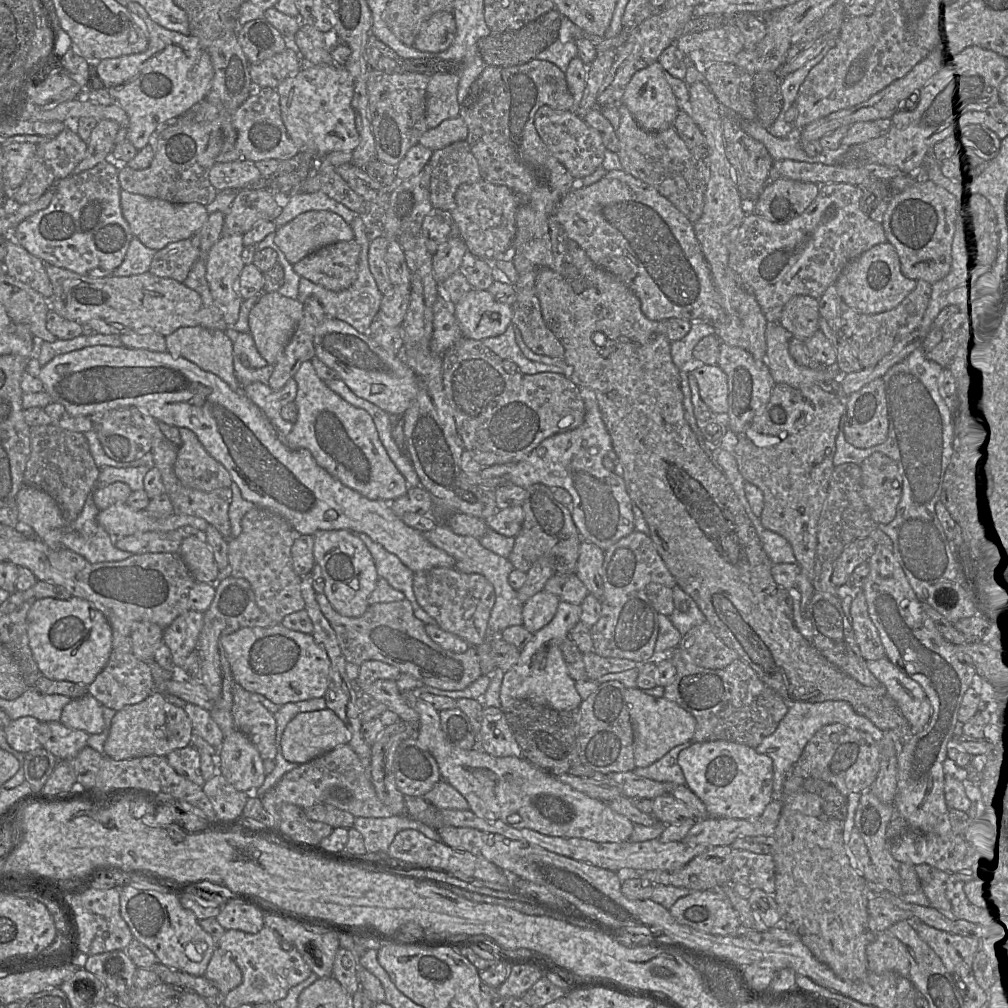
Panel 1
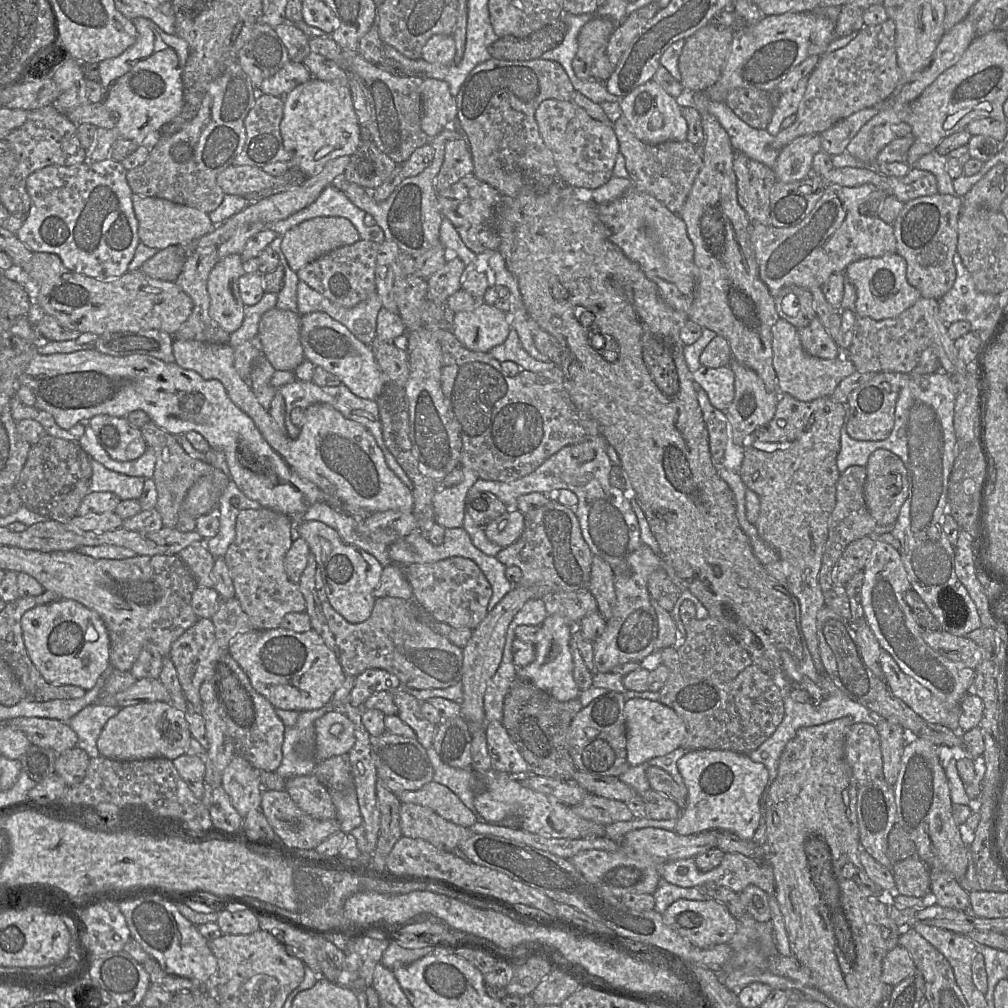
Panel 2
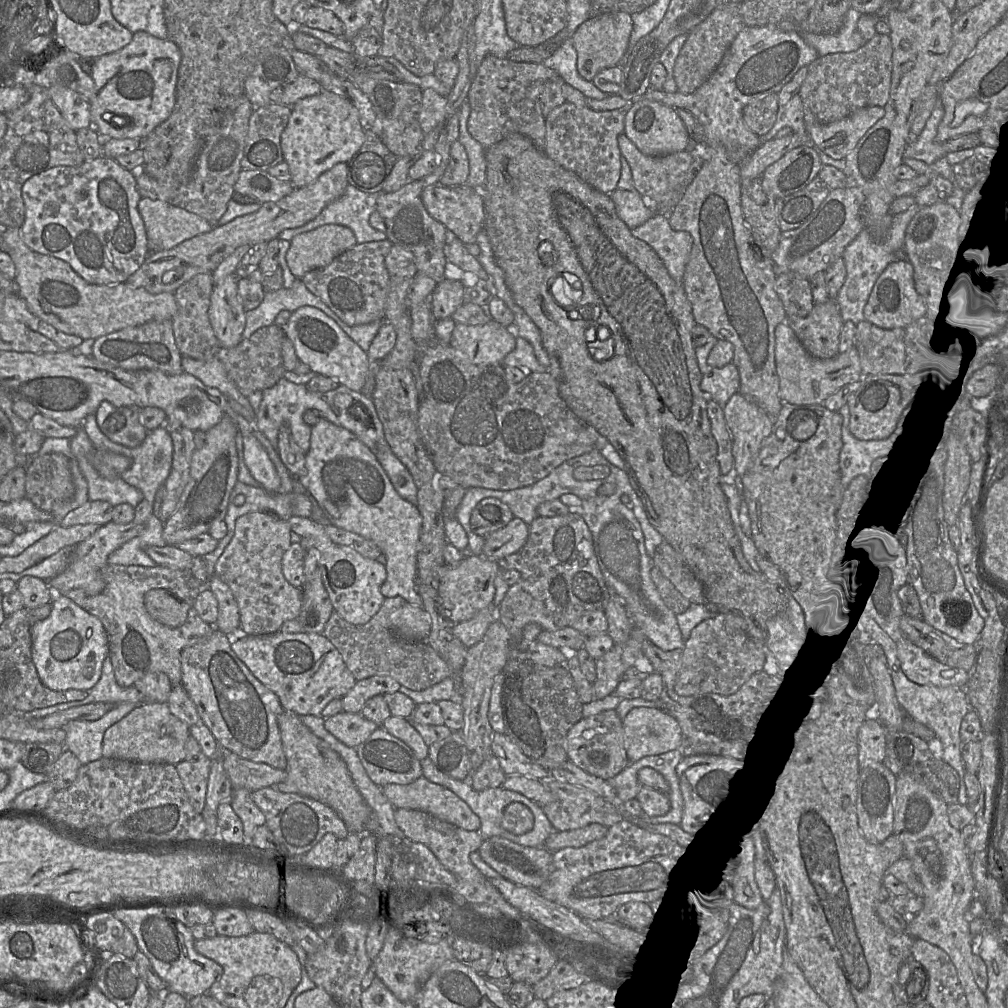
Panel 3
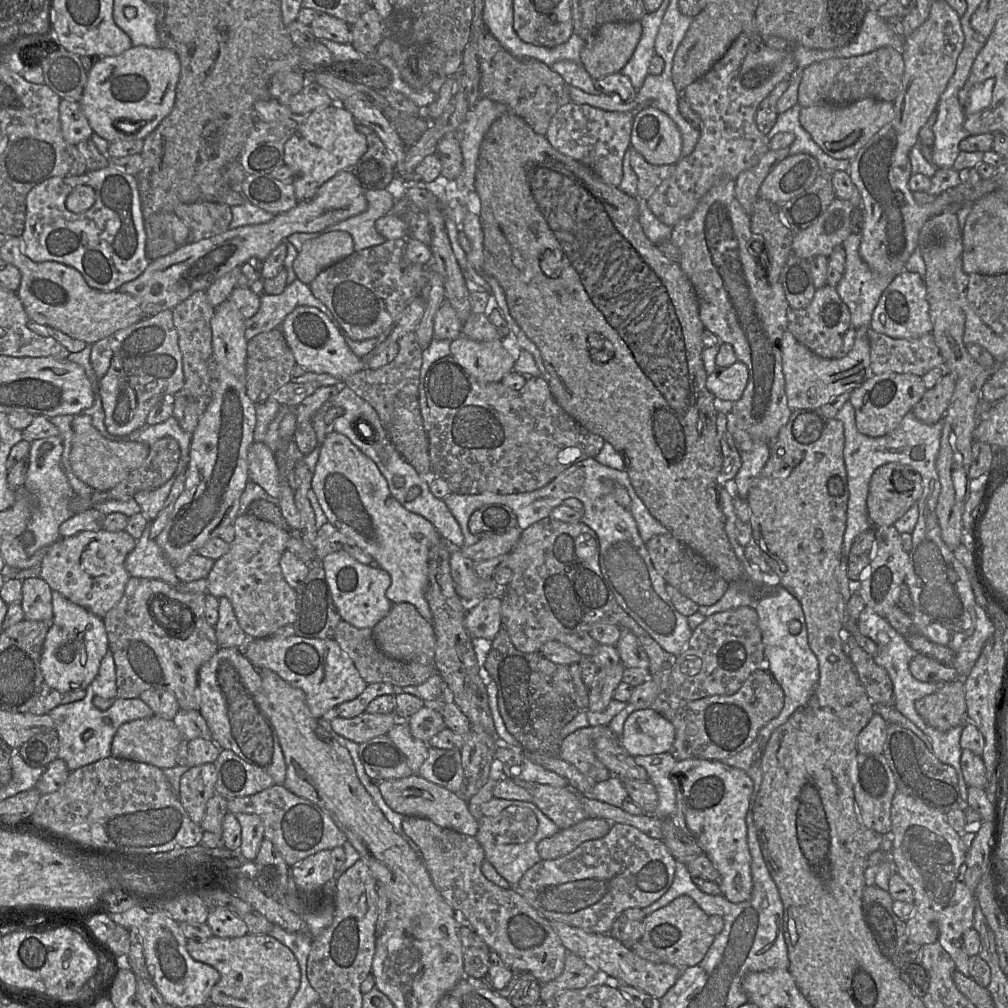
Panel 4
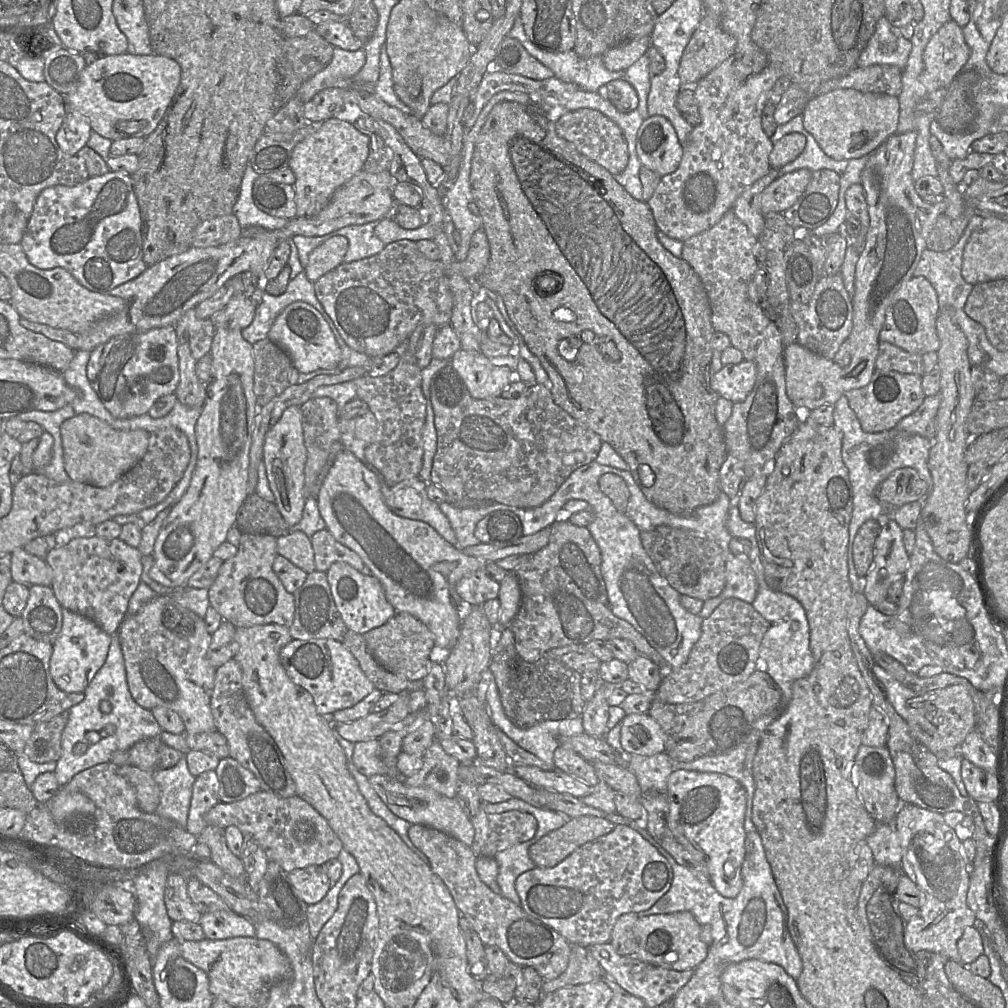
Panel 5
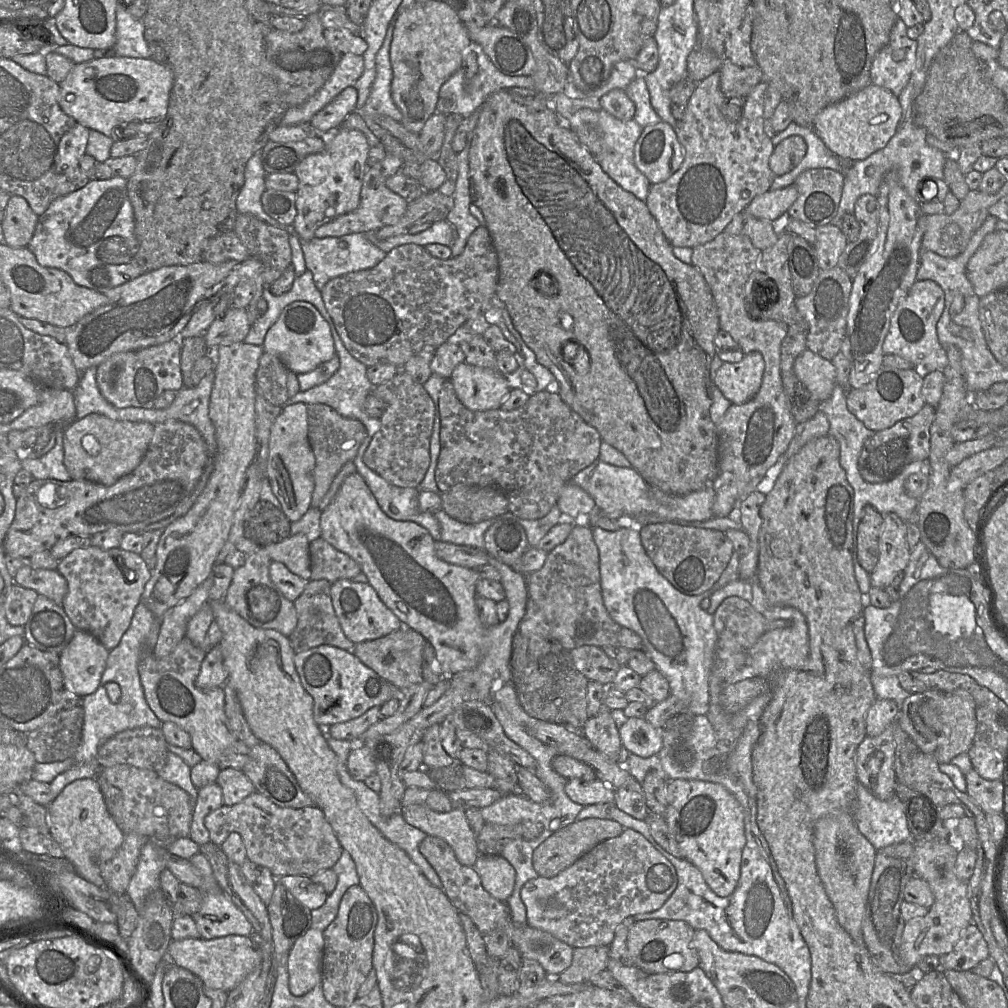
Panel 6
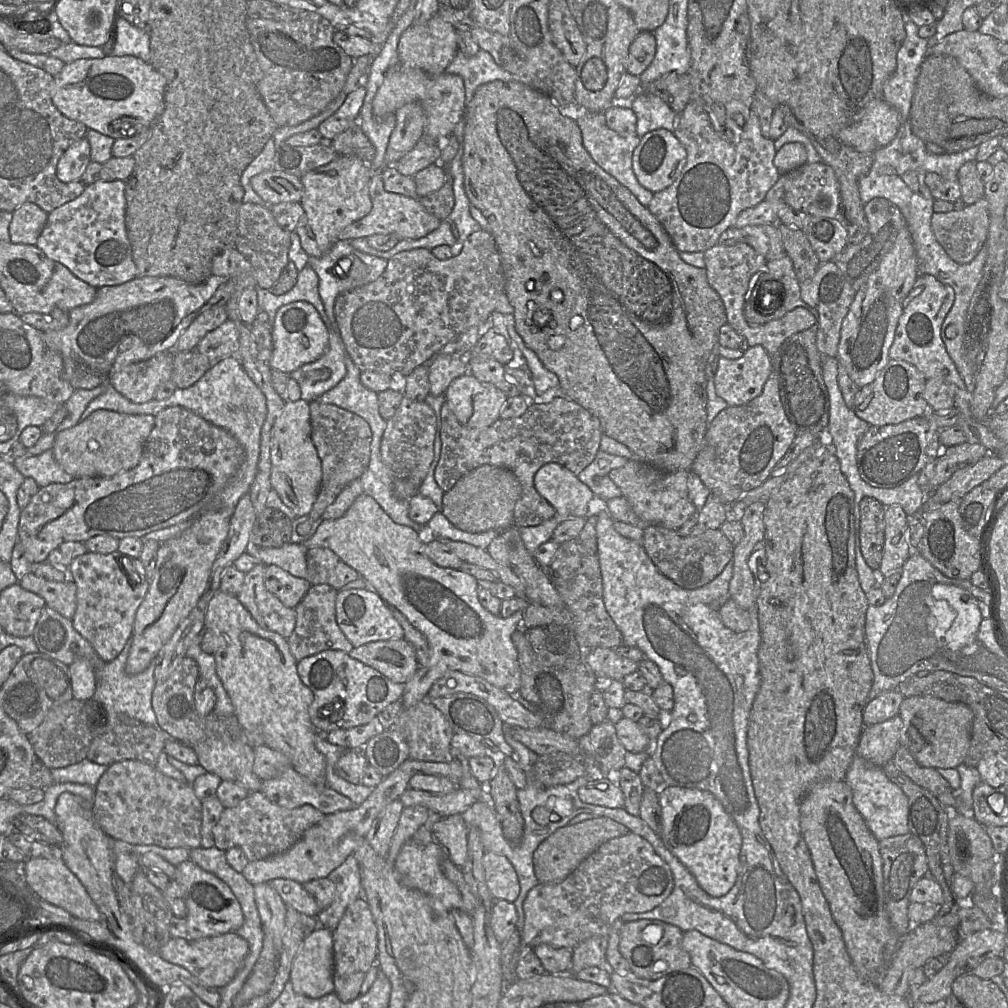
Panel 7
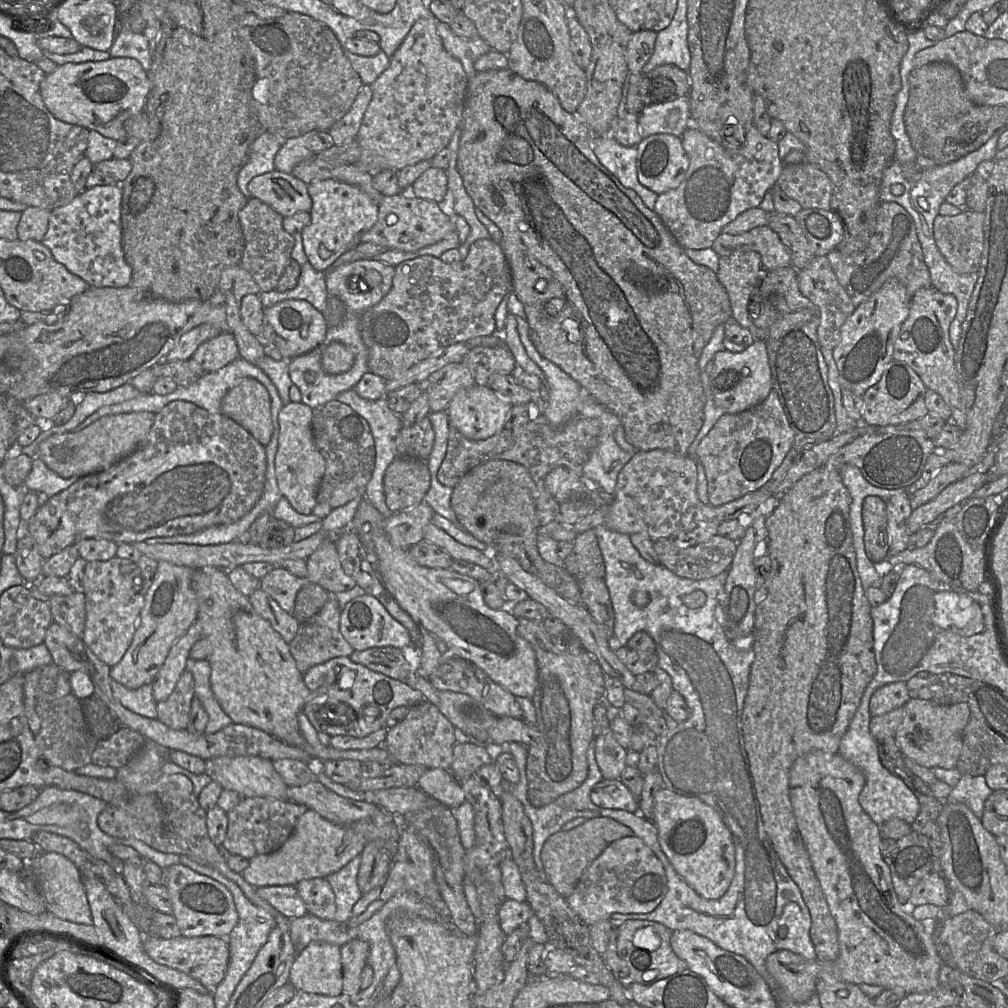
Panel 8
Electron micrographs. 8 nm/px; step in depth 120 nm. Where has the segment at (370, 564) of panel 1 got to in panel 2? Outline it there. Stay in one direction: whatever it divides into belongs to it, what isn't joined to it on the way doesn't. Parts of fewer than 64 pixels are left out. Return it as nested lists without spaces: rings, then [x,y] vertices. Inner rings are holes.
[[[308,521],[295,524],[295,530],[309,545],[316,563],[322,569],[322,580],[328,602],[332,608],[351,624],[366,621],[372,614],[376,598],[374,591],[378,587],[384,567],[378,560],[366,551],[345,543],[338,532],[320,521]]]

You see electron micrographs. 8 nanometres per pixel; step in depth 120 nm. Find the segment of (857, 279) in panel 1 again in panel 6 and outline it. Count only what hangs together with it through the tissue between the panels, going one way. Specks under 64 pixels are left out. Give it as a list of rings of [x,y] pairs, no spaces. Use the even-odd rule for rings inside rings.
[[[917,280],[899,302],[890,319],[888,333],[882,345],[884,355],[898,355],[914,365],[916,371],[943,371],[948,365],[944,347],[937,336],[937,323],[945,307],[943,289],[934,281]]]

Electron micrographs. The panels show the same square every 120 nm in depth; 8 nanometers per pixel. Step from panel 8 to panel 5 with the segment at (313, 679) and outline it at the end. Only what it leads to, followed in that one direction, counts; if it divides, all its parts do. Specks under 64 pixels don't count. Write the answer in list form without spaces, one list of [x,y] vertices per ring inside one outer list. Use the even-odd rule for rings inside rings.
[[[292,639],[281,649],[280,661],[291,681],[311,694],[321,716],[351,708],[375,689],[352,653],[333,639]]]

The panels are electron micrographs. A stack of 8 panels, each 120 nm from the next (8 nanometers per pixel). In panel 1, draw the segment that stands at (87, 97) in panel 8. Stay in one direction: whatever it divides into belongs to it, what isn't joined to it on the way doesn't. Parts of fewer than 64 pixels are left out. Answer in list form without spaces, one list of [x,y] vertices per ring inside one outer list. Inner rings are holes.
[[[137,2],[128,3],[126,8],[144,25],[148,36],[147,49],[141,53],[91,63],[95,65],[97,75],[102,80],[104,88],[115,100],[115,104],[127,113],[129,117],[127,141],[139,151],[149,143],[151,135],[160,124],[181,117],[193,105],[205,99],[212,86],[214,68],[207,48],[201,46],[196,36],[191,34],[183,35],[163,28],[155,23],[146,10]]]

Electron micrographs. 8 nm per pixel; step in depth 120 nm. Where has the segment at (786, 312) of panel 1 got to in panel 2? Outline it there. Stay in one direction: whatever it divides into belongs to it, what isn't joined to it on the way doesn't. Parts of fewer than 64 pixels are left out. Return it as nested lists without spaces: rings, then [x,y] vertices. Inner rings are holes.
[[[786,286],[781,288],[774,298],[779,317],[792,324],[796,329],[808,326],[817,317],[812,292],[806,288]],[[787,295],[795,295],[799,300],[800,306],[796,315],[788,315],[782,308],[782,301]]]

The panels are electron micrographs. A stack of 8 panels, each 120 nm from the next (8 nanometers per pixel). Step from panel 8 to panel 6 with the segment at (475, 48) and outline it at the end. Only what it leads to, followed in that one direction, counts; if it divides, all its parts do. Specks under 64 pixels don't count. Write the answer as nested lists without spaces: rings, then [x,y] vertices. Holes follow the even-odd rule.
[[[478,50],[477,63],[478,73],[471,81],[465,79],[464,72],[462,68],[460,68],[441,86],[438,94],[439,100],[436,105],[436,112],[444,115],[456,113],[466,118],[476,109],[482,107],[486,99],[497,91],[514,87],[534,89],[532,76],[508,76],[502,73],[481,50]]]

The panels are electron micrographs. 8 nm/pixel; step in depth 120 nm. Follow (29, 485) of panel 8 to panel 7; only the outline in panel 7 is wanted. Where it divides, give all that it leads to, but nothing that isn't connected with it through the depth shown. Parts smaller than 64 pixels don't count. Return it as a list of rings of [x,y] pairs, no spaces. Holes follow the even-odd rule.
[[[52,449],[39,455],[27,453],[25,456],[15,458],[13,463],[25,478],[33,478],[39,487],[53,483],[66,484],[74,479],[55,460]]]

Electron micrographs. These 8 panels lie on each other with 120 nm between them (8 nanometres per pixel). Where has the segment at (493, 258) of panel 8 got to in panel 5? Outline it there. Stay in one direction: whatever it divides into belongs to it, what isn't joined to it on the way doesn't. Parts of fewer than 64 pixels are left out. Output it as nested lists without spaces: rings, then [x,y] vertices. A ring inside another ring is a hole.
[[[482,227],[473,234],[466,259],[454,260],[451,264],[429,260],[418,250],[416,242],[400,240],[386,245],[374,256],[340,264],[314,282],[314,290],[346,344],[371,359],[379,359],[402,349],[419,325],[433,324],[440,328],[450,324],[453,311],[453,297],[449,287],[451,274],[459,274],[475,282],[487,266],[489,258],[490,246]]]

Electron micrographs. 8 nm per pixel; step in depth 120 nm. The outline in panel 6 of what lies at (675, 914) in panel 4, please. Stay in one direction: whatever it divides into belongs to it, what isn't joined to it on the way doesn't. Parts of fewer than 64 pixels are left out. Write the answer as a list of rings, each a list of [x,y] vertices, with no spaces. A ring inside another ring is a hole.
[[[649,919],[636,921],[628,931],[627,947],[632,958],[632,965],[648,973],[689,972],[699,966],[699,956],[692,947],[695,933],[689,924],[681,920]],[[678,953],[683,957],[683,963],[674,968],[664,965],[668,955]]]

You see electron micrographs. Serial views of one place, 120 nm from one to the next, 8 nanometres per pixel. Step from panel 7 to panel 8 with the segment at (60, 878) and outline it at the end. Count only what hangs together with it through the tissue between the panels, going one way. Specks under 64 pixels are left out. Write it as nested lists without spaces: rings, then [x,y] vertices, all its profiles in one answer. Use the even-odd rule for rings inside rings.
[[[40,852],[32,861],[27,863],[35,875],[46,911],[62,920],[73,923],[85,925],[93,923],[81,874],[70,860],[54,852]]]

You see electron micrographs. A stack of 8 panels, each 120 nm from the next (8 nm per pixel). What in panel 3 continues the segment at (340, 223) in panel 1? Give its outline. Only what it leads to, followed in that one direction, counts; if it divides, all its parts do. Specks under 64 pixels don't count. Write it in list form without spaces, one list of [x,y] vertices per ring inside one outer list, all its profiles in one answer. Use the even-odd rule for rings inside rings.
[[[327,224],[298,234],[290,241],[286,261],[296,279],[329,265],[357,244],[353,231],[342,225]]]

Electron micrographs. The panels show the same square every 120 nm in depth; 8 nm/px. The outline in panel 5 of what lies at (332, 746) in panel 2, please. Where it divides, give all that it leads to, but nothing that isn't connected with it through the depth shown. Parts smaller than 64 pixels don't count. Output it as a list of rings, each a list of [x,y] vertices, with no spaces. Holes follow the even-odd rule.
[[[409,692],[398,694],[398,700],[388,709],[350,723],[337,724],[335,730],[345,740],[352,743],[377,740],[385,733],[403,724],[410,715]]]

